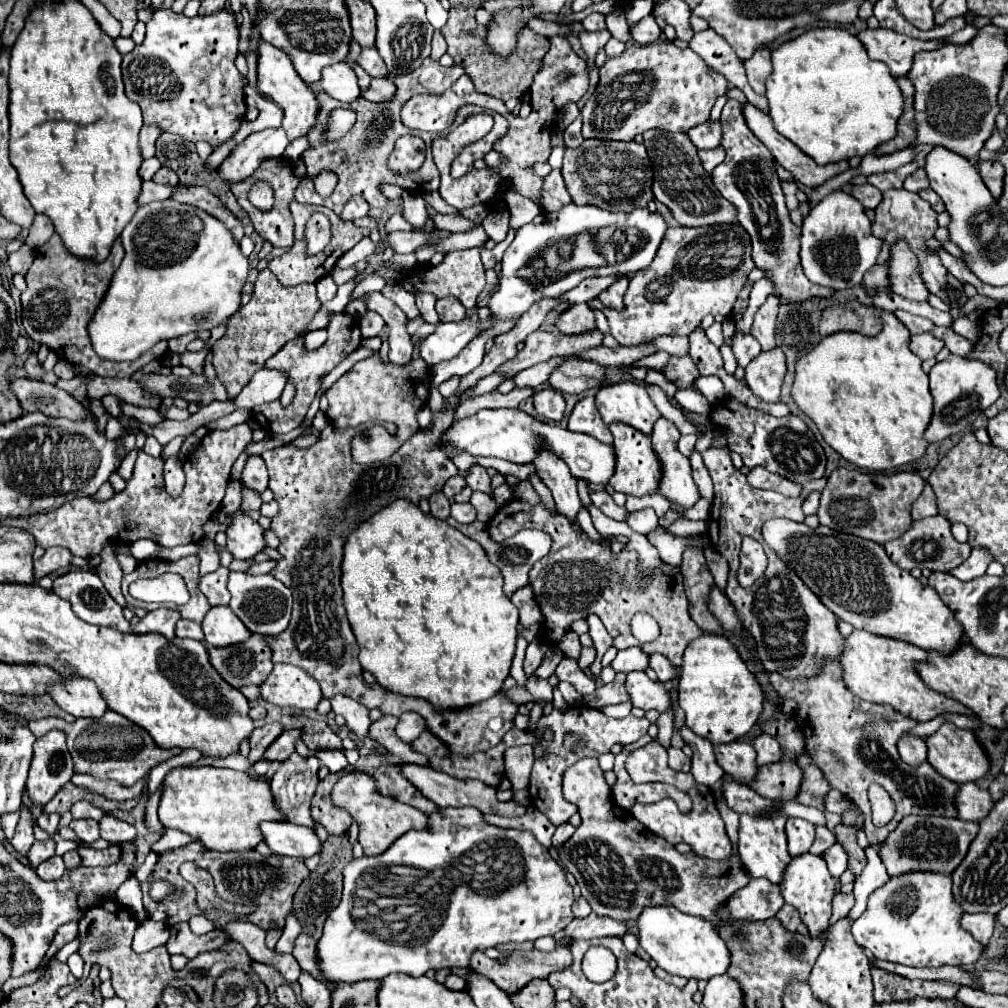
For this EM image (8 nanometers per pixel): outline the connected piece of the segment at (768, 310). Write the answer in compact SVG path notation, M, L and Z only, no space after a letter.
M770 294L766 302L756 310L754 322L750 328L750 334L760 342L762 350L772 350L776 346L774 342L774 324L778 314L778 296Z

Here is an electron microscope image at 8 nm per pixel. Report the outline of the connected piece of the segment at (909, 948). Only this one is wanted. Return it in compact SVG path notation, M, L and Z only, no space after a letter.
M908 872L900 878L890 878L886 886L878 888L870 900L866 912L852 924L852 936L854 940L868 948L876 958L898 962L904 966L914 968L938 968L942 964L952 966L972 966L976 964L984 954L984 944L978 942L970 932L966 932L960 926L962 908L952 898L952 878L948 874L936 874L936 872Z

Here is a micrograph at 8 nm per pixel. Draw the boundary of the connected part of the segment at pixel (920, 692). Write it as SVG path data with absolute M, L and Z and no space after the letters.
M854 630L850 636L844 638L840 666L844 670L846 686L856 696L876 702L876 704L888 704L900 714L906 714L918 722L932 720L934 716L944 714L944 712L972 714L960 702L954 702L952 698L946 698L944 694L930 690L920 680L920 676L914 672L914 664L924 658L926 658L926 650L918 646L910 646L908 642L896 640L896 638L882 638L880 634L870 634L866 630Z

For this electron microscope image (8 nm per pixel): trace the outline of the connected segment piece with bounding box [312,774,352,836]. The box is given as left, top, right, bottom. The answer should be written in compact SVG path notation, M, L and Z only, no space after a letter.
M330 774L326 780L320 780L318 790L312 798L312 818L318 824L322 824L328 830L328 834L334 834L334 836L346 834L352 824L350 814L332 806L332 802L330 802L330 792L332 792L332 786L336 784L338 776L340 774Z

